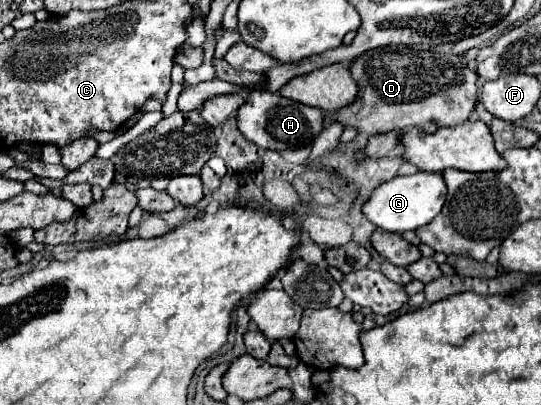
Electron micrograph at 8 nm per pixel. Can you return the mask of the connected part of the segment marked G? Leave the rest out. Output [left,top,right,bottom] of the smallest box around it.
[363,171,447,233]

